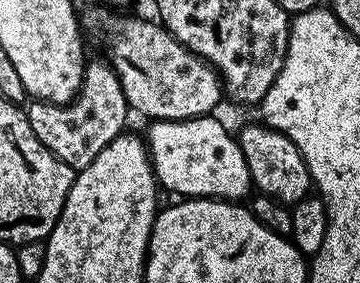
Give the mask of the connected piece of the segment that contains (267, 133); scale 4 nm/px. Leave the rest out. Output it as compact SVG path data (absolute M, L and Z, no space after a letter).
M265 123L246 125L237 130L236 136L240 151L244 151L244 159L248 163L250 180L259 194L279 201L281 205L293 207L296 202L311 196L312 182L310 172L292 139L280 131L270 128Z

